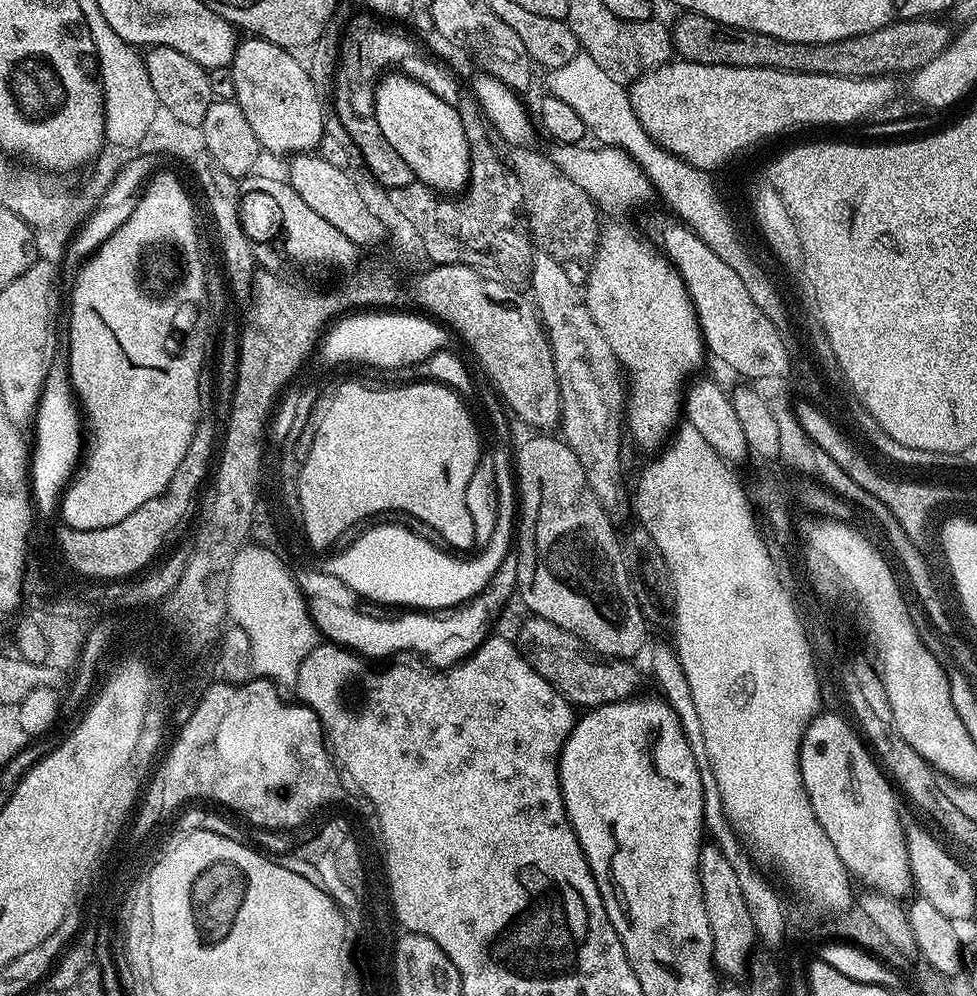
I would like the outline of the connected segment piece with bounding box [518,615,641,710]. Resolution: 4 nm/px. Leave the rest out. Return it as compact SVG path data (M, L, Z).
M529 615L527 619L520 624L520 652L554 690L568 699L569 704L581 704L581 709L591 710L603 704L633 699L641 691L640 672L632 660L601 656L574 634L562 630L562 626L554 626L554 622L546 622L541 616Z

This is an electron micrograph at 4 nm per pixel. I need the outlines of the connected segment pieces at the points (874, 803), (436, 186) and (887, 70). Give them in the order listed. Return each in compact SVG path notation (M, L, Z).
M827 710L821 711L808 723L804 735L800 737L800 773L804 789L810 798L814 818L818 818L822 830L826 830L826 838L834 842L834 850L838 850L838 858L842 858L842 866L846 866L848 875L857 881L865 880L868 883L865 885L871 891L904 898L908 891L913 891L914 885L908 843L904 841L906 824L900 821L900 812L896 809L898 792L858 735L857 729L849 724Z
M388 74L376 86L375 117L378 130L382 130L386 142L390 142L390 146L394 146L396 153L406 161L406 166L410 166L413 177L417 181L424 183L437 194L463 193L467 189L470 174L470 150L468 149L470 132L462 126L457 105L442 102L442 98L430 94L426 86L414 82L409 76Z
M685 11L677 18L676 25L671 25L670 31L673 53L681 60L739 68L769 68L798 74L830 74L861 80L871 76L892 76L896 72L911 74L926 66L926 62L938 58L938 54L942 54L942 50L946 50L954 39L953 29L948 29L940 20L943 19L896 20L854 38L807 44L770 38L770 34L726 26L697 12Z

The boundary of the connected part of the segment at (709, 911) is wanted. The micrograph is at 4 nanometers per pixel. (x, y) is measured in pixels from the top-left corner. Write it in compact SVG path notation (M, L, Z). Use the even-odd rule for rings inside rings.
M708 842L701 847L698 878L702 886L702 902L706 906L706 918L710 922L712 963L723 975L725 972L730 976L728 978L743 977L748 971L752 944L757 943L754 918L750 918L750 910L742 899L742 889L734 866L730 866L726 854L715 843Z

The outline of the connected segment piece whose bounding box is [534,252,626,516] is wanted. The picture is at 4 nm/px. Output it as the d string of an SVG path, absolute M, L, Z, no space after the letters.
M544 252L537 253L534 278L536 296L540 302L537 315L551 346L559 386L561 437L577 455L586 482L599 504L608 515L615 516L626 506L626 490L622 480L622 413L626 390L622 369L606 338L603 338L598 328L594 328L580 306L574 288Z

